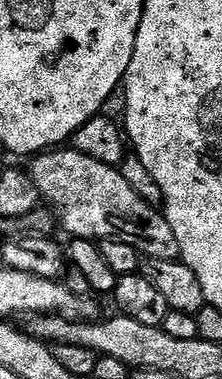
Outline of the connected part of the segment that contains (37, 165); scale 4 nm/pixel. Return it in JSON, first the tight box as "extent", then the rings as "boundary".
{"extent":[29,148,179,261],"boundary":[[[52,148],[30,159],[29,173],[33,184],[37,184],[40,199],[48,207],[53,208],[60,227],[68,230],[71,238],[120,238],[125,244],[133,244],[143,258],[176,261],[179,258],[177,236],[173,236],[173,228],[169,228],[169,220],[162,209],[151,206],[129,186],[119,168],[109,164],[101,164],[101,160],[93,160],[74,148]]]}

